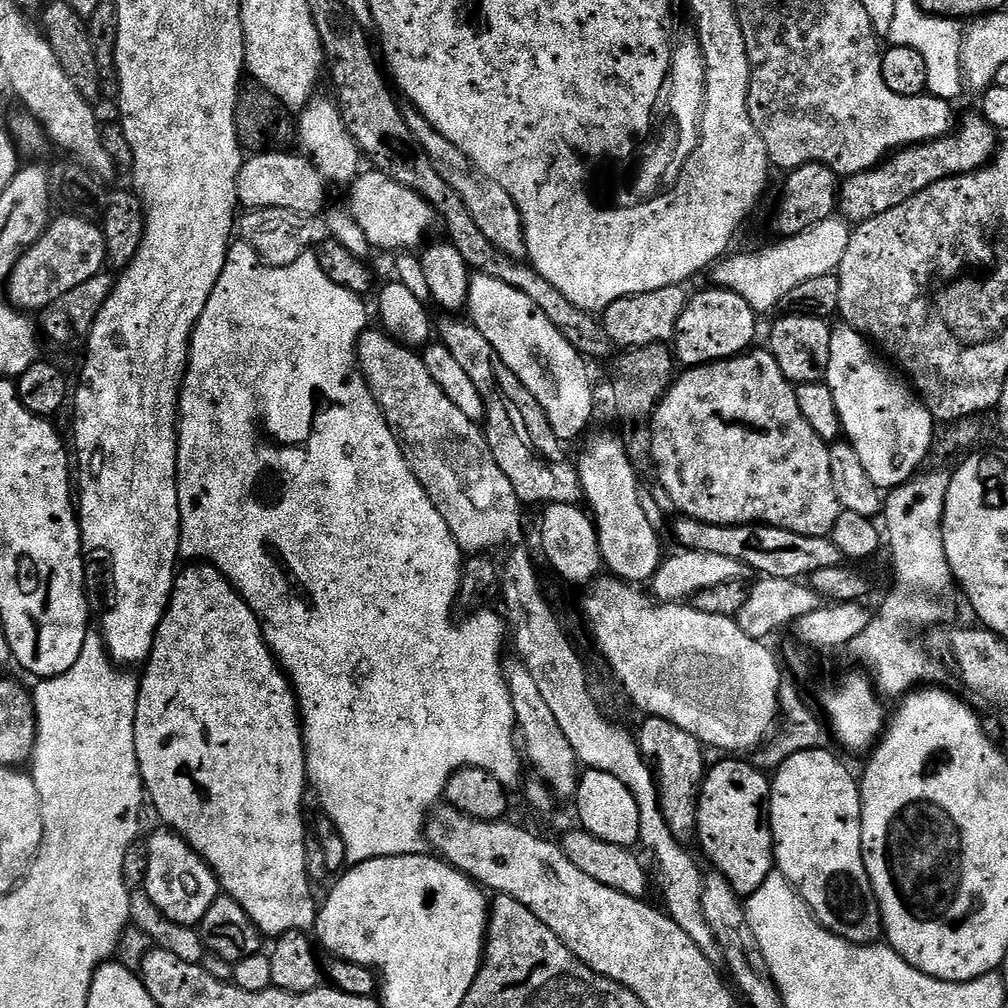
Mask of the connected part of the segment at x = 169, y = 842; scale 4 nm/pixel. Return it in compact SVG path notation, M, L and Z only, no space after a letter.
M160 826L160 829L146 840L148 846L148 861L146 862L146 878L142 885L142 890L170 918L170 922L178 922L189 926L199 925L202 918L206 918L206 910L214 906L214 902L222 895L219 880L217 880L212 867L203 860L199 854L185 842L184 837L179 836L167 826Z

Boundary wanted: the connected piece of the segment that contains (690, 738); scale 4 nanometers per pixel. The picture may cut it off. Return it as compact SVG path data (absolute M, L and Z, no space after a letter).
M647 717L637 733L640 751L650 761L650 767L656 774L656 785L660 791L662 814L666 818L666 826L681 842L691 841L696 835L698 822L698 802L700 788L704 785L706 763L704 764L705 745L700 743L694 734L686 734L686 730L674 726L674 722L666 722L666 718Z

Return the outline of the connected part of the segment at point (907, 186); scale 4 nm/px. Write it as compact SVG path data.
M983 115L968 116L965 120L963 117L959 127L941 140L902 148L875 168L847 177L840 186L839 215L853 225L858 225L870 218L878 218L878 214L886 214L886 210L894 210L894 206L902 206L902 202L926 190L926 186L934 182L948 176L977 172L995 157L998 151L996 139L996 129L988 125Z

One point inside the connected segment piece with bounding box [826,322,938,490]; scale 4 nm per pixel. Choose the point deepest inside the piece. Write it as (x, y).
(887, 422)

